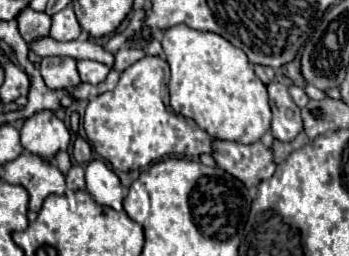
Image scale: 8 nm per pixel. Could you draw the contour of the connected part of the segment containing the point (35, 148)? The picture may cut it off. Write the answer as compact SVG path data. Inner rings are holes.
M40 111L28 117L20 129L22 147L44 161L52 161L58 151L66 151L70 141L68 127L50 111Z

